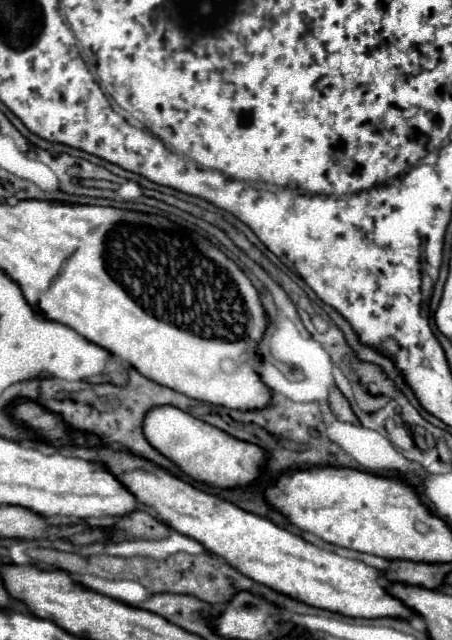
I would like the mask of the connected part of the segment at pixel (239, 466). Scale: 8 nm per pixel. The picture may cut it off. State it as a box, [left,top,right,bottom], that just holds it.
[143,406,265,488]

